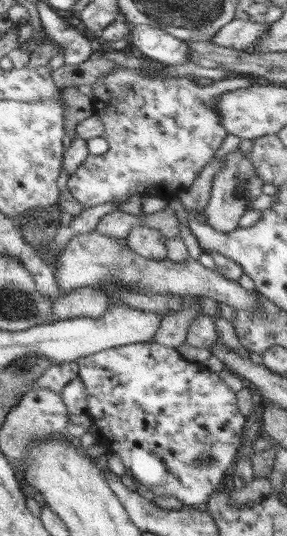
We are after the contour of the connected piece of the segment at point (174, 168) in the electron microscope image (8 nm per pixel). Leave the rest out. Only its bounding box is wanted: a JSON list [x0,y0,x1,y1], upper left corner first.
[68,61,265,208]

